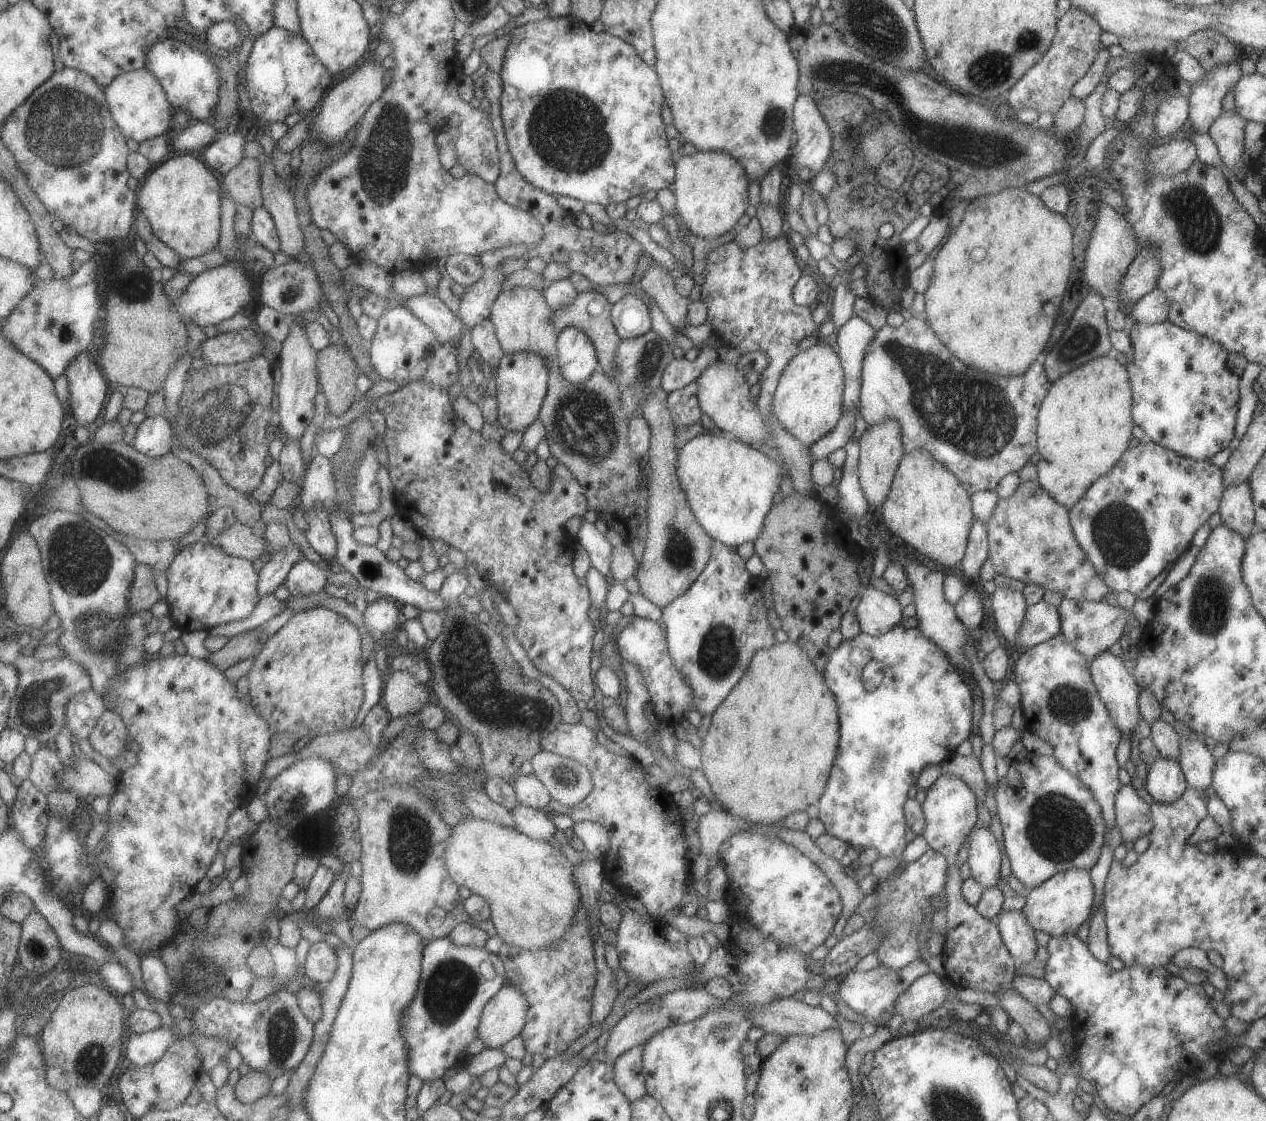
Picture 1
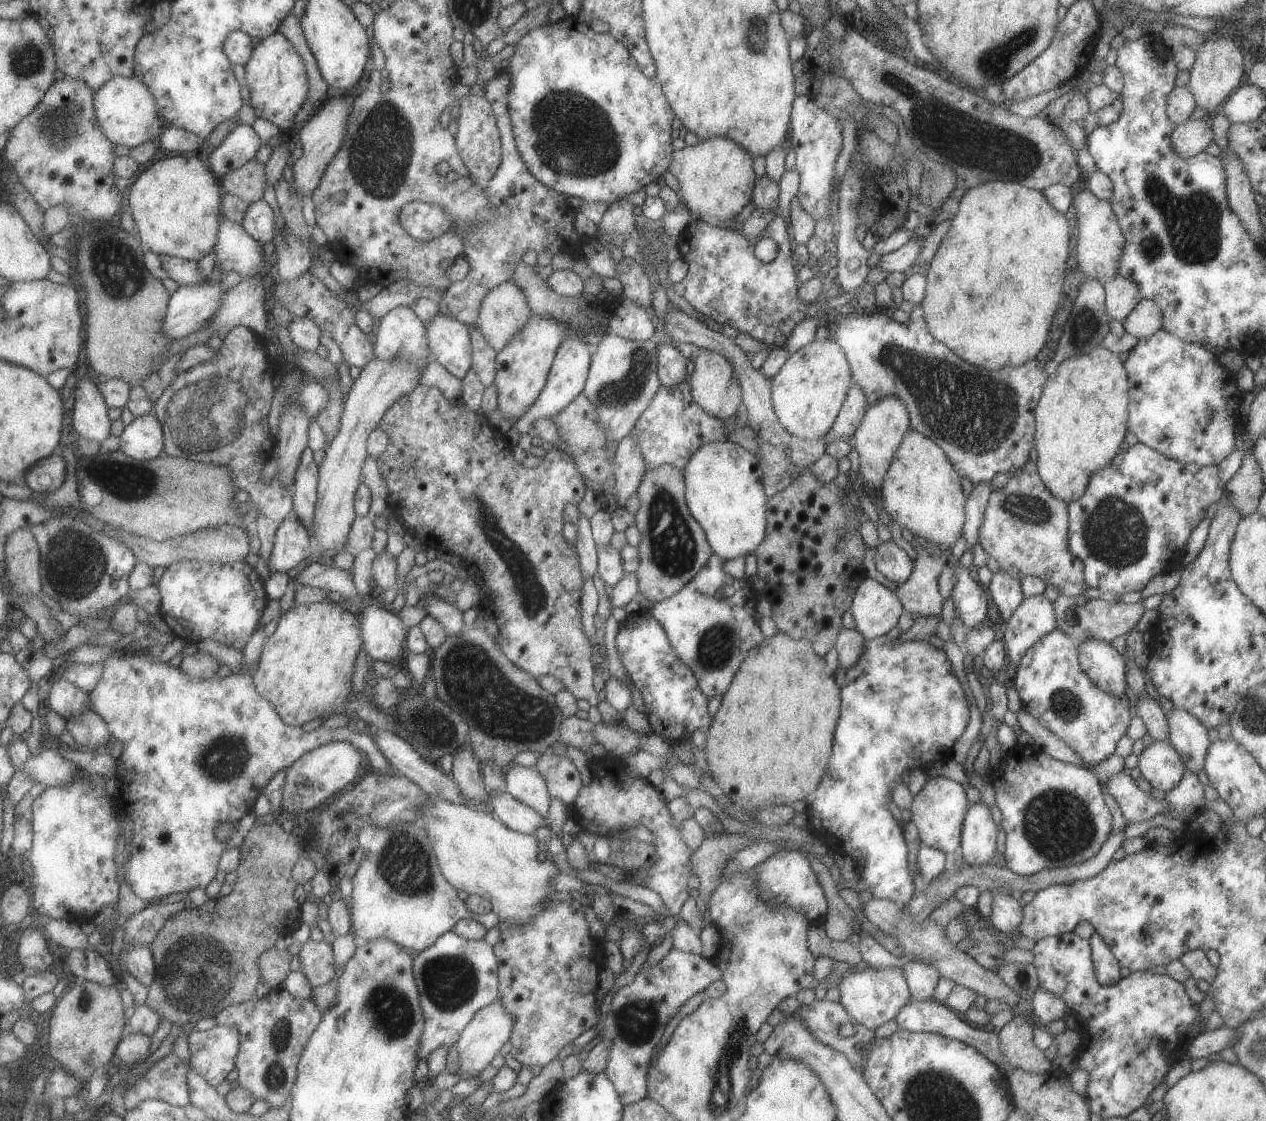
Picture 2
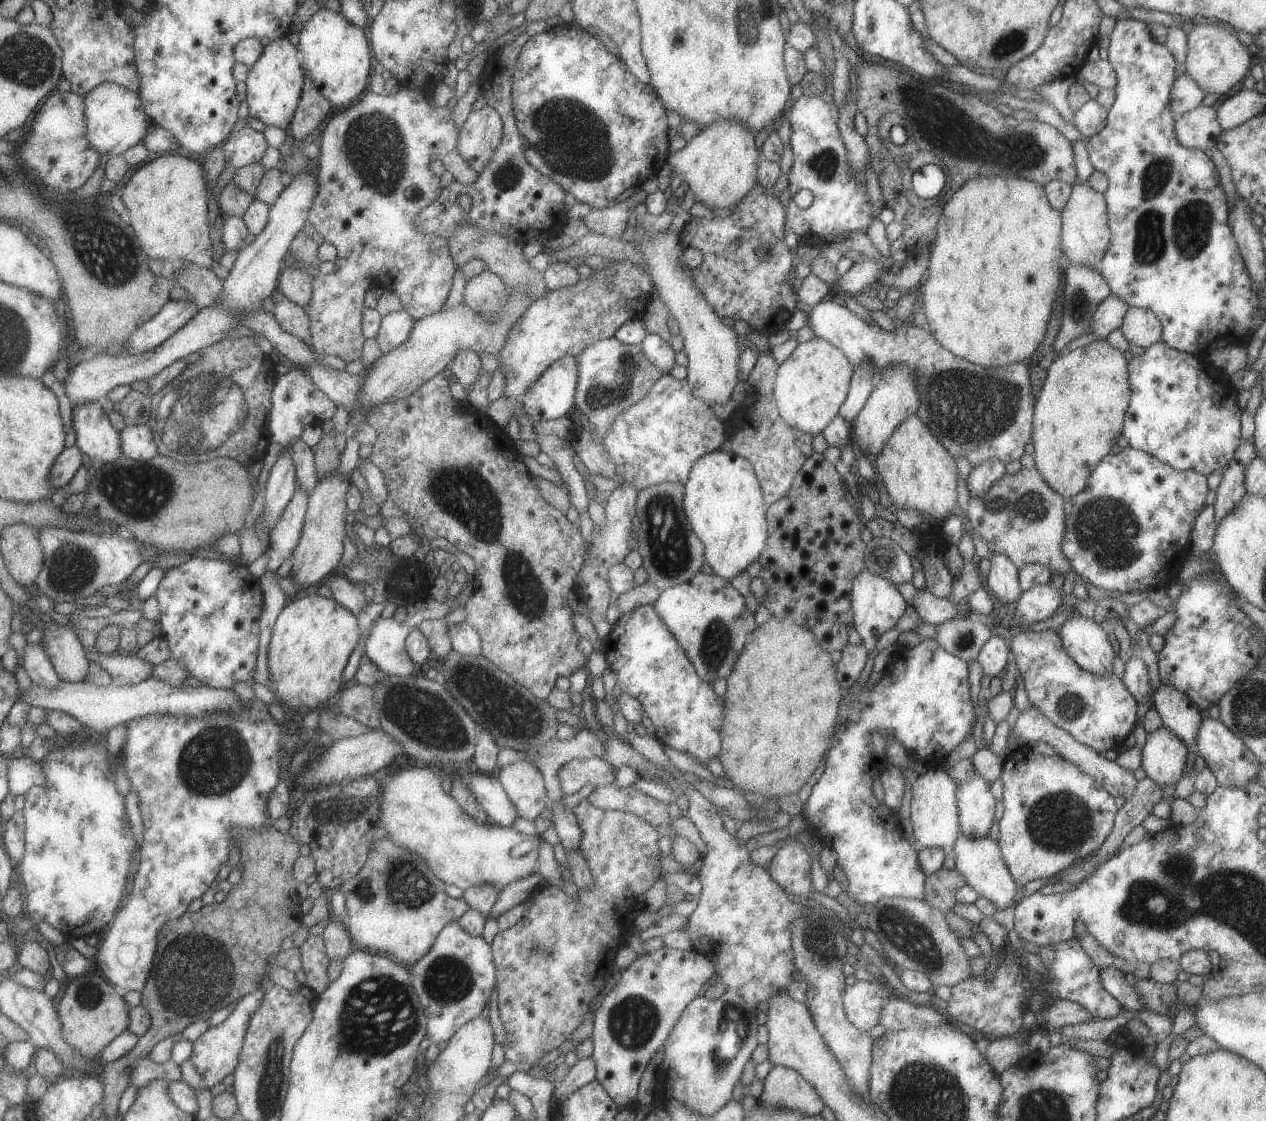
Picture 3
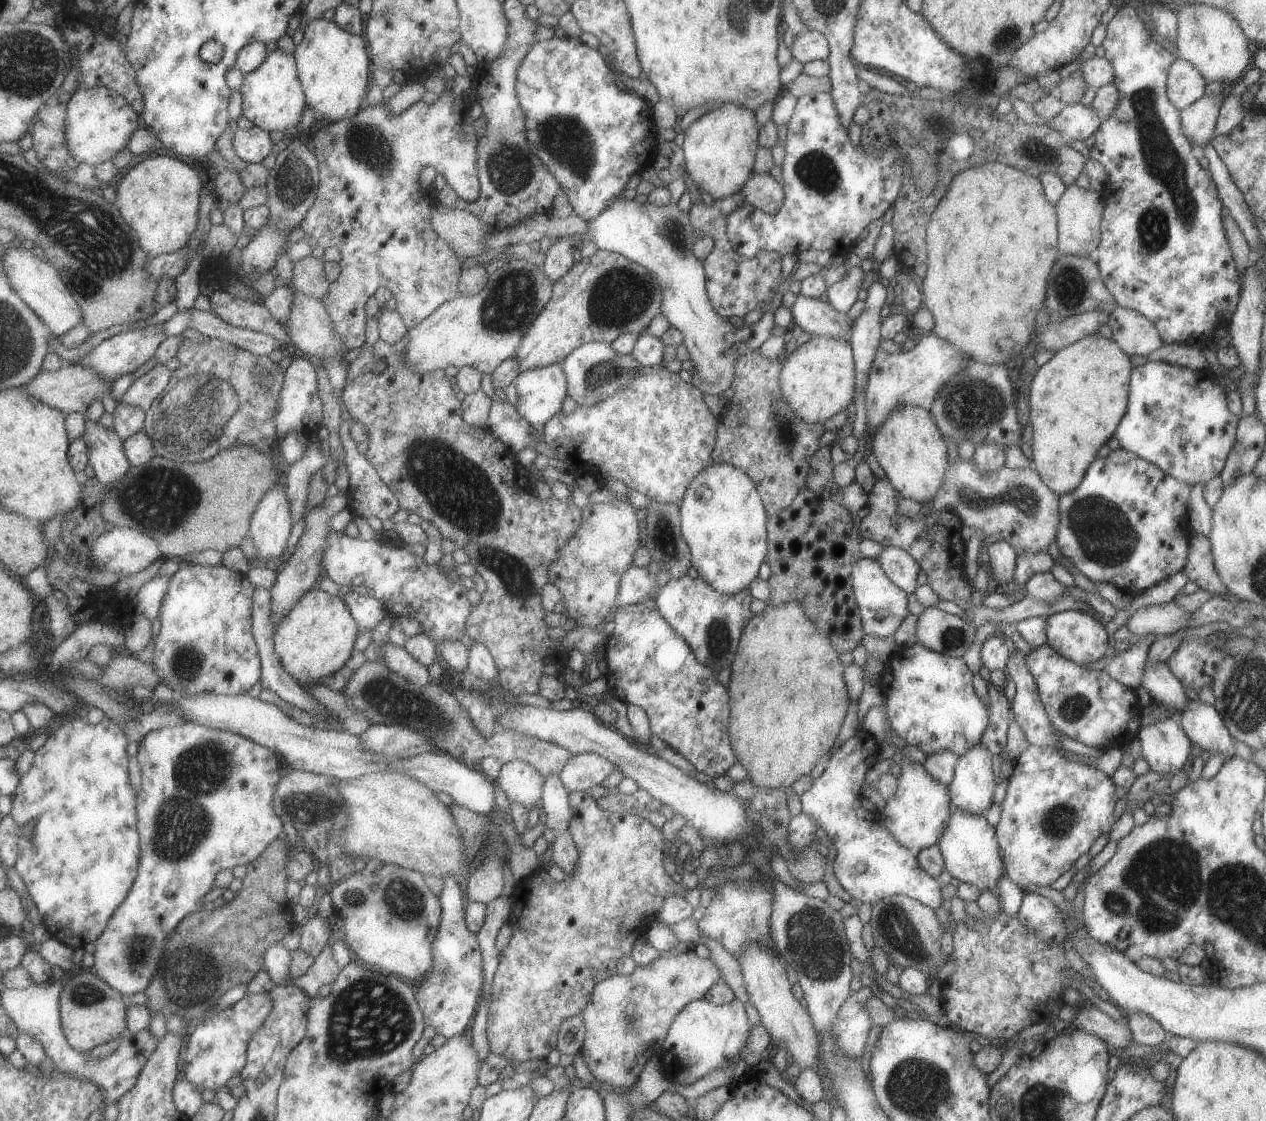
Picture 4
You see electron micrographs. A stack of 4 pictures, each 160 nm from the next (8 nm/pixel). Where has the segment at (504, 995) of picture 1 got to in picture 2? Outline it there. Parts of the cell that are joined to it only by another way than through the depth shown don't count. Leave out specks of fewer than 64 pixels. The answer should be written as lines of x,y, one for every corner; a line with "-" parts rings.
499,1001
491,1002
489,1005
483,1006
476,1011
474,1019
461,1033
461,1037
455,1044
454,1048
458,1053
458,1062
455,1070
463,1076
466,1073
479,1074
491,1060
499,1054
500,1048
505,1042
510,1040
512,1034
512,1019
508,1013
504,1011

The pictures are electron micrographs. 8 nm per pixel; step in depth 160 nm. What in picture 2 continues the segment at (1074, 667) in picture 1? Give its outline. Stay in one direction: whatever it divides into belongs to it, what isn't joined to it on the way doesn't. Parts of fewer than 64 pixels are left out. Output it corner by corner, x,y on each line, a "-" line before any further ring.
1058,629
1041,636
1027,648
1013,675
1009,683
1015,687
1022,707
1063,741
1085,763
1085,769
1091,770
1114,754
1116,742
1126,735
1130,722
1128,699
1106,694
1091,682
1080,668
1078,646
1071,637

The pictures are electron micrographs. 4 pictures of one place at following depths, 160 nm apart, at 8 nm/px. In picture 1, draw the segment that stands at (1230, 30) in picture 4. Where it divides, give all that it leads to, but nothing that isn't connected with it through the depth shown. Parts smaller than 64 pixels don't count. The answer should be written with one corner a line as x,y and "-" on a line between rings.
1238,61
1231,64
1219,64
1213,70
1204,72
1203,78
1189,83
1189,122
1192,132
1208,133
1209,126
1222,112
1223,96
1233,90
1242,72

